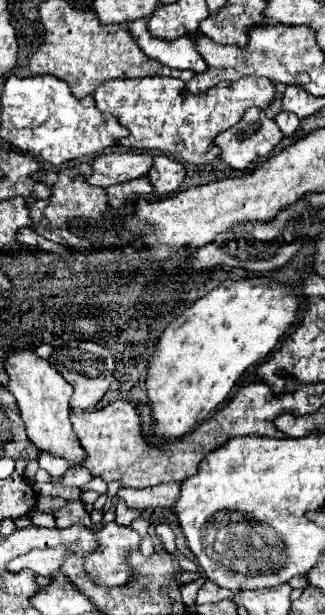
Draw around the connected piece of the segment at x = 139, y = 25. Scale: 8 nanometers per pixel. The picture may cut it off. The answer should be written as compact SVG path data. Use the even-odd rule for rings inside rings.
M133 20L131 24L127 24L127 30L137 46L143 48L143 52L153 60L159 60L169 68L203 72L203 60L199 60L199 54L195 52L189 36L181 36L179 40L171 42L159 40L147 32L147 20Z

